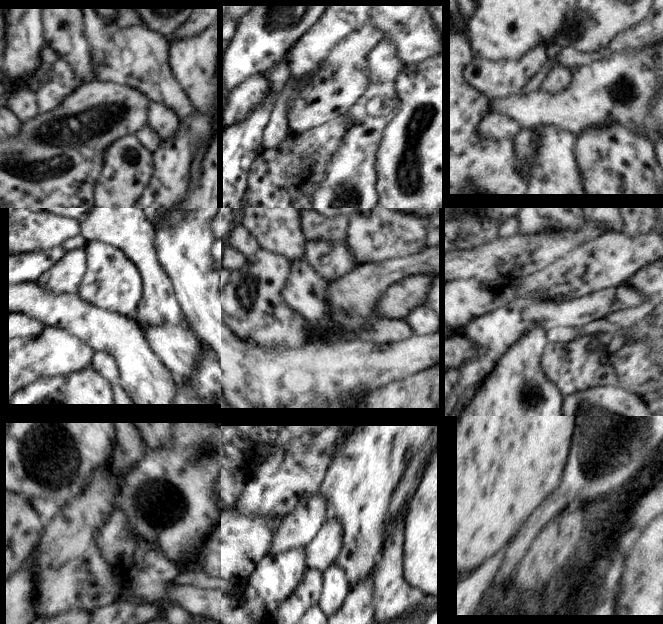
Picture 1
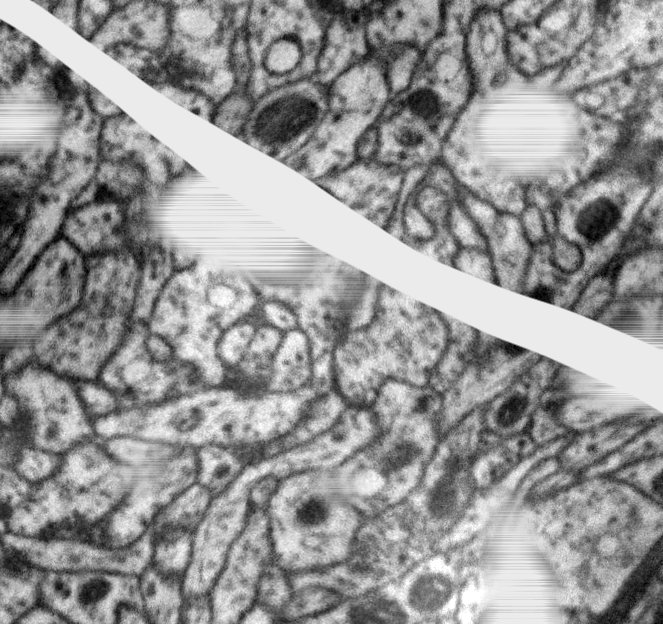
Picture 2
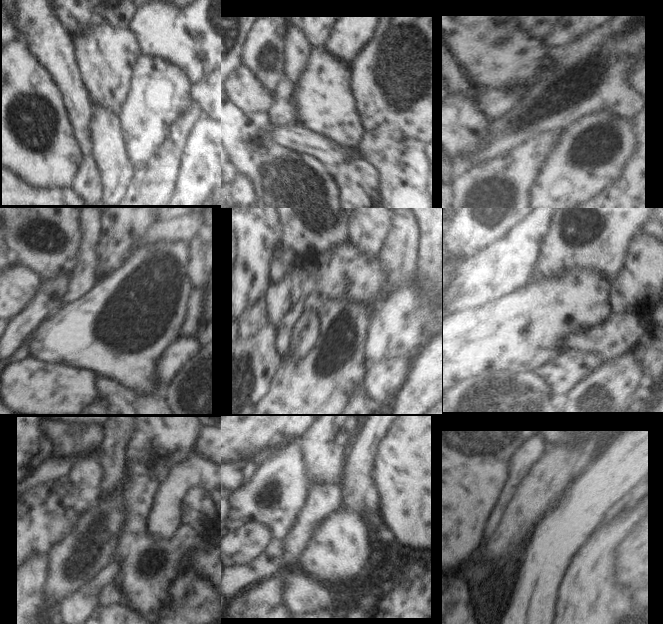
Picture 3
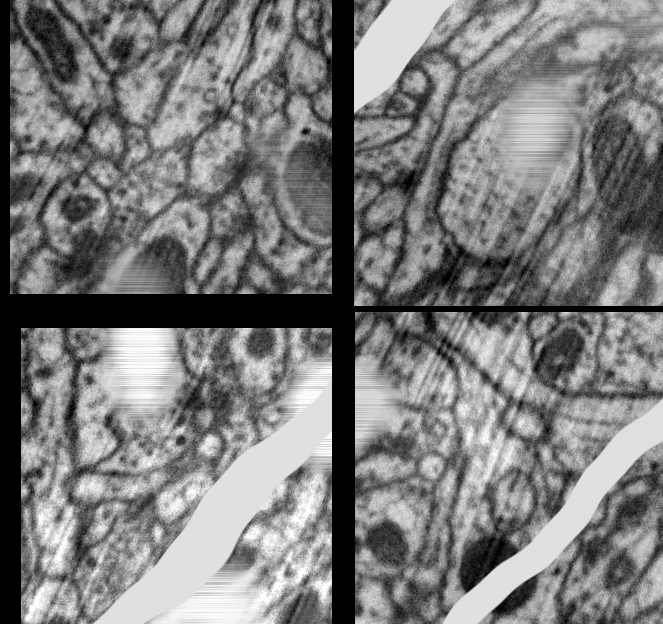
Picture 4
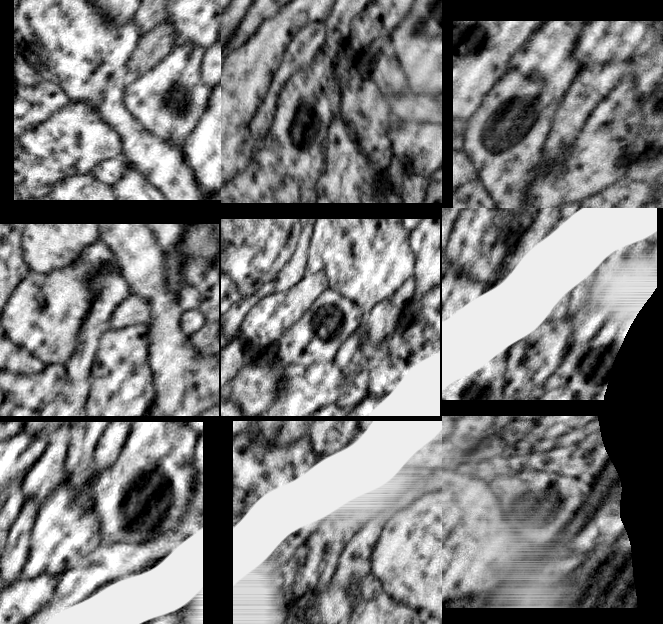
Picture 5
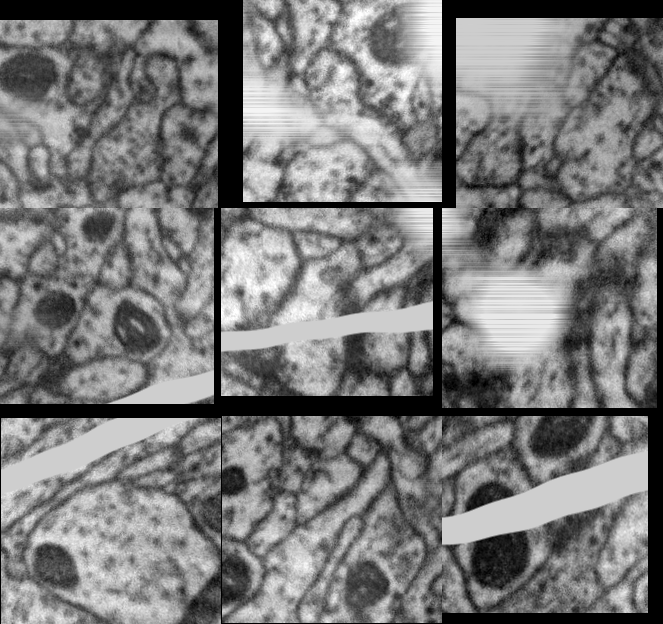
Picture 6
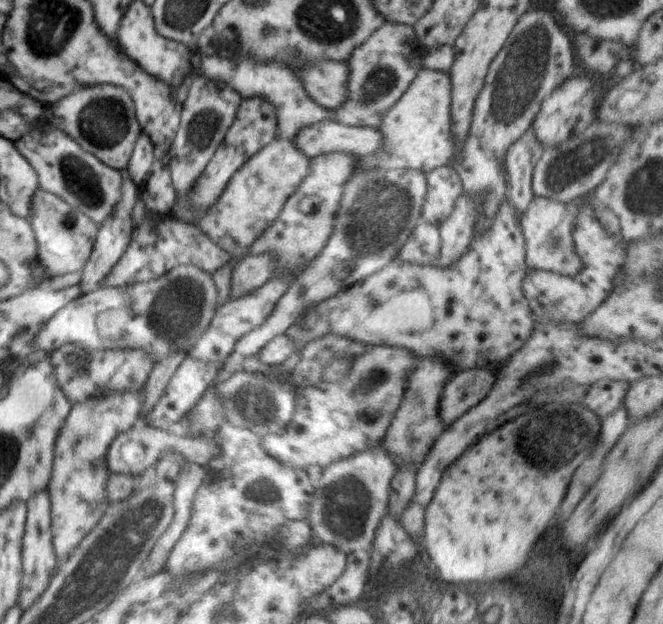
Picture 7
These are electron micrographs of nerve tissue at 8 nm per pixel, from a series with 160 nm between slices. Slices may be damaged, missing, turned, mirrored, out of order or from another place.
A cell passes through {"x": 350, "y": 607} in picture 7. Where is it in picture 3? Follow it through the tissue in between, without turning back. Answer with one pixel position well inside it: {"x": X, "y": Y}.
{"x": 305, "y": 594}

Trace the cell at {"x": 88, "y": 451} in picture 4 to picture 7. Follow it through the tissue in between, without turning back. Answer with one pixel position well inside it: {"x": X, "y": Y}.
{"x": 419, "y": 131}

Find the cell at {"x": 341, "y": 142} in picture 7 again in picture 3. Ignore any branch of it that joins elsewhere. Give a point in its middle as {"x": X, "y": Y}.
{"x": 302, "y": 139}

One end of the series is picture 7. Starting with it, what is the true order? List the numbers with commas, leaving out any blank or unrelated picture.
7, 3, 4, 1, 5, 6, 2

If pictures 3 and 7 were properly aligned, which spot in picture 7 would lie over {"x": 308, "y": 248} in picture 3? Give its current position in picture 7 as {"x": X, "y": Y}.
{"x": 341, "y": 294}

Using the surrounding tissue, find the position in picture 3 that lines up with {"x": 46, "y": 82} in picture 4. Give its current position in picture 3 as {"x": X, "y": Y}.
{"x": 22, "y": 80}

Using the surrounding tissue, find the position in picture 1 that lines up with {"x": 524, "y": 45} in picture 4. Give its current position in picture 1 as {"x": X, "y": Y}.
{"x": 534, "y": 305}

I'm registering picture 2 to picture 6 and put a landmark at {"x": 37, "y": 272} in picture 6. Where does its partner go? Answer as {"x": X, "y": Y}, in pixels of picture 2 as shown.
{"x": 524, "y": 257}

